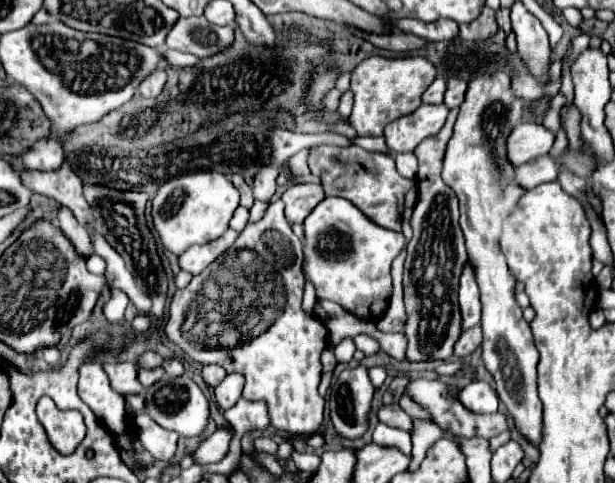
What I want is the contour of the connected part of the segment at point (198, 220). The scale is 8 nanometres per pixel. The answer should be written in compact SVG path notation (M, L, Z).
M202 169L173 177L158 189L152 199L152 221L162 245L180 255L192 245L206 245L218 239L228 229L238 205L238 189L232 181L218 171Z

